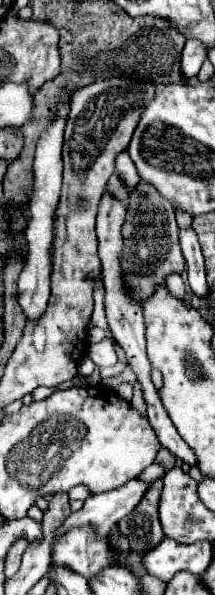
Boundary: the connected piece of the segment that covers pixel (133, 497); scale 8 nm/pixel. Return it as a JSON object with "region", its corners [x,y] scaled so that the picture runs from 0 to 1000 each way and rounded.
{"region":[[[614,805],[586,815],[428,832],[419,839],[391,842],[391,852],[372,859],[335,862],[298,876],[288,889],[270,889],[270,903],[307,896],[326,886],[409,882],[409,879],[456,886],[456,903],[502,903],[512,889],[549,882],[549,876],[586,869],[651,845],[651,839],[688,822],[698,822],[698,812]]]}

